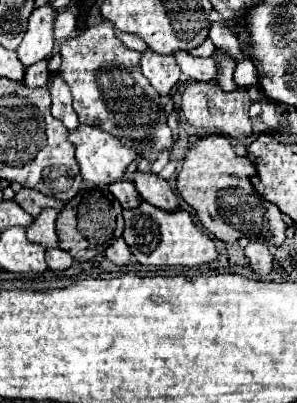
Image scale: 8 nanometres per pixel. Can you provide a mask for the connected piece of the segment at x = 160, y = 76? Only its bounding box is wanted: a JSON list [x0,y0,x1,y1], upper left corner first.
[141,49,181,95]

